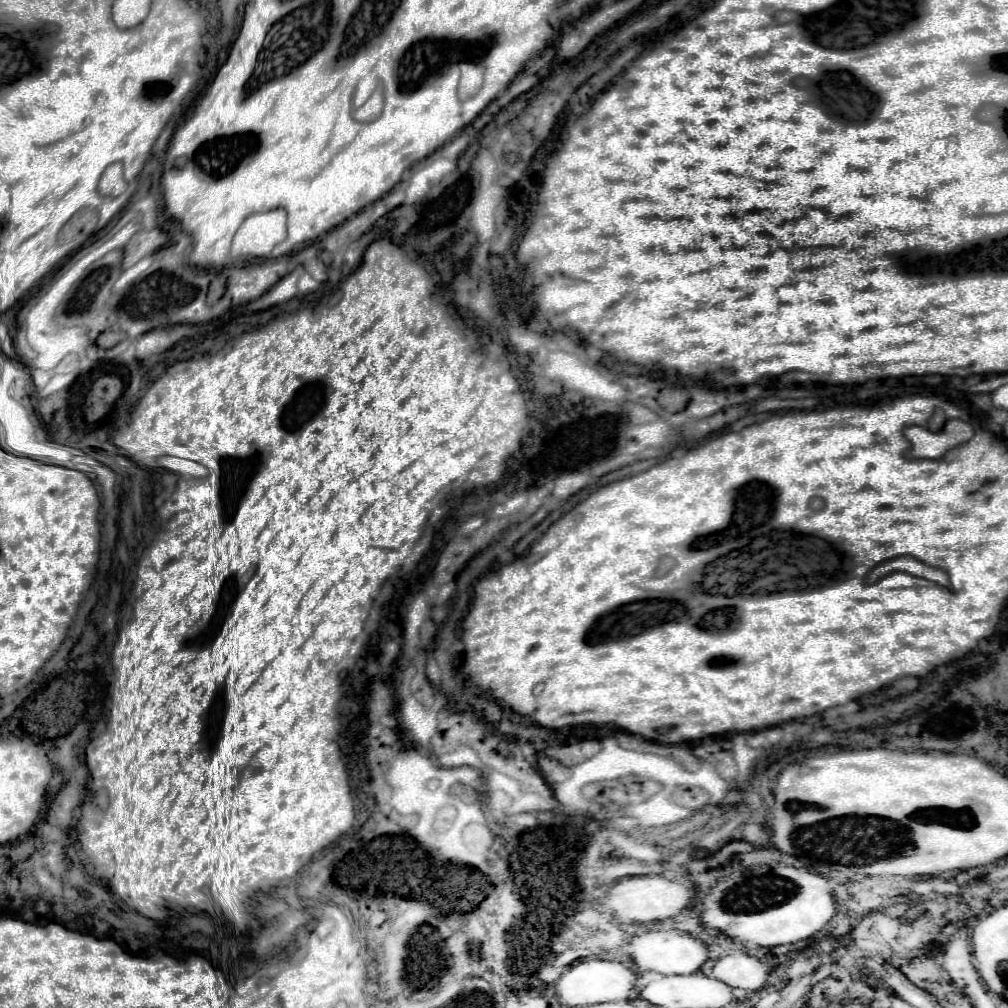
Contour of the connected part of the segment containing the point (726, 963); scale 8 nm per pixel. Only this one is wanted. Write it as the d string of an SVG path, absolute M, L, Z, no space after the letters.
M733 951L727 957L711 961L707 975L723 981L731 989L755 991L763 987L769 969L765 969L765 965L759 959L749 957L743 951Z

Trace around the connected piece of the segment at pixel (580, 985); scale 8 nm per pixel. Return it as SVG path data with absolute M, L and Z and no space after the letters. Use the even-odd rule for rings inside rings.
M587 959L587 961L581 961L575 967L571 967L571 973L567 973L567 977L571 977L573 981L567 979L567 989L563 987L563 991L559 993L559 1003L563 1007L585 1007L585 1005L607 1003L607 1001L629 1001L637 993L637 989L635 989L637 973L619 961ZM575 979L577 979L577 983L575 983Z

